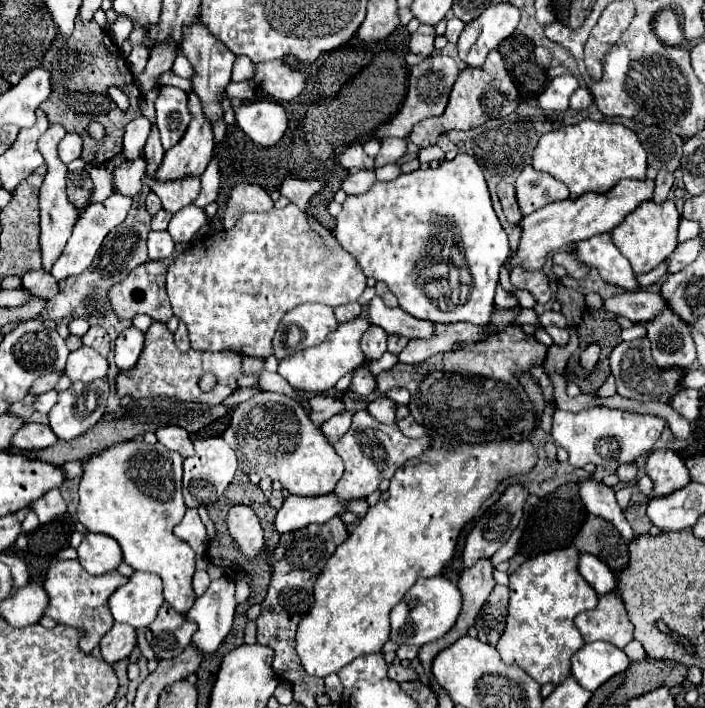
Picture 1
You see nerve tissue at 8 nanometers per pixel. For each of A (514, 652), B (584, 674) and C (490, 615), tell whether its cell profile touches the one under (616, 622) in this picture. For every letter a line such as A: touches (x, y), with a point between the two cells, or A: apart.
A: touches (579, 614)
B: touches (606, 642)
C: apart

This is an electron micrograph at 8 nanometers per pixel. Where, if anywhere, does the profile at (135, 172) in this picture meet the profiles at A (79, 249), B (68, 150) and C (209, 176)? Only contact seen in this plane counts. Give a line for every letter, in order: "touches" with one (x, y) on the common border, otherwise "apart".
A: touches (124, 195)
B: apart
C: apart

